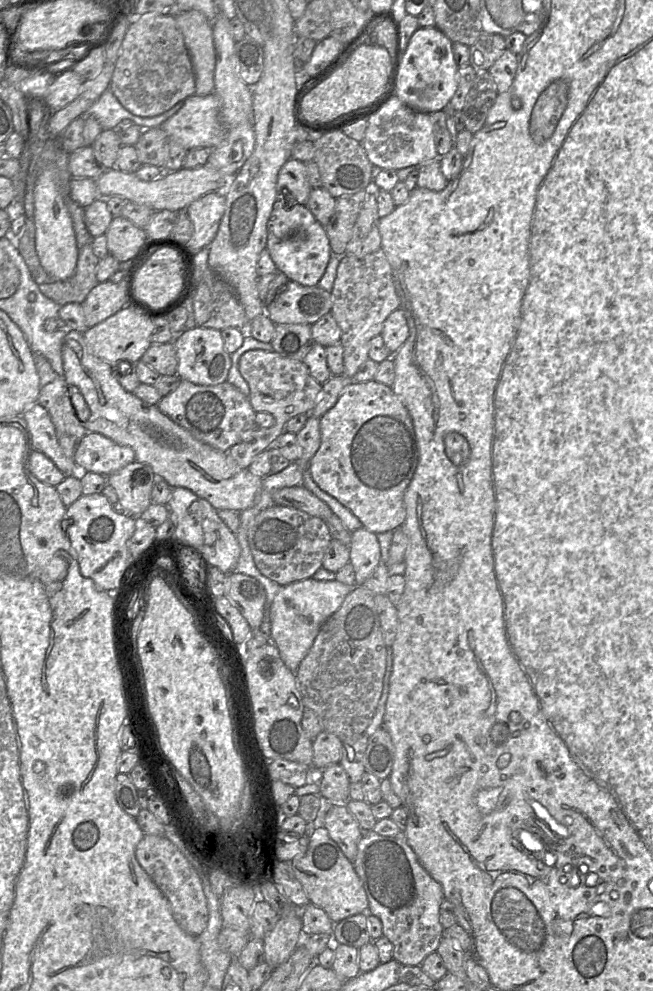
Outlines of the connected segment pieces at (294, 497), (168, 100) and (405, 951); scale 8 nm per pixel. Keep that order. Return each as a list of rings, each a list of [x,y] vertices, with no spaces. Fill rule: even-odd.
[[[303,486],[275,490],[272,499],[276,505],[298,509],[321,519],[328,519],[334,514],[327,504]]]
[[[146,13],[133,16],[119,50],[109,89],[126,110],[144,118],[163,114],[195,94],[192,62],[174,15]]]
[[[372,830],[364,832],[358,843],[353,865],[367,895],[367,914],[380,919],[383,936],[393,946],[393,960],[405,966],[420,966],[429,954],[436,952],[440,940],[444,936],[439,916],[440,904],[444,899],[442,887],[423,868],[416,854],[408,845],[403,831],[394,836],[381,836]]]

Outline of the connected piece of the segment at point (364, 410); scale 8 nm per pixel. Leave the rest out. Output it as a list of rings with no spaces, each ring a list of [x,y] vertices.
[[[376,380],[352,381],[336,404],[320,418],[321,444],[307,470],[318,487],[348,508],[367,530],[380,534],[402,528],[406,519],[405,492],[418,461],[418,440],[408,409],[388,387]]]

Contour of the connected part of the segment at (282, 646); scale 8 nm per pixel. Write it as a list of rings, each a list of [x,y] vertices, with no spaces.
[[[304,579],[284,586],[275,596],[271,606],[270,641],[276,646],[284,664],[296,672],[324,623],[340,608],[354,585],[337,580],[318,581]]]

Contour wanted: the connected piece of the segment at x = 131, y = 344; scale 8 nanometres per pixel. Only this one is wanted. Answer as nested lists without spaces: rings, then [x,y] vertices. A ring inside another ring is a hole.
[[[125,305],[119,312],[94,327],[88,328],[83,337],[90,353],[115,366],[122,361],[137,363],[151,346],[153,321],[137,310]]]

